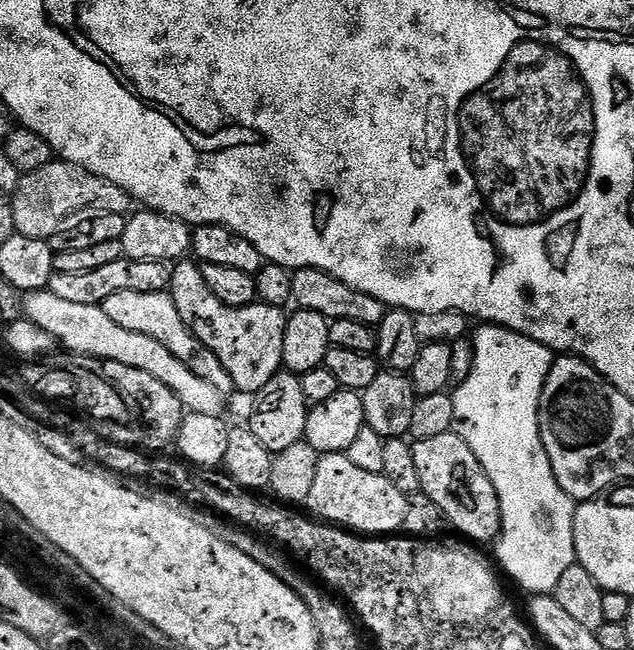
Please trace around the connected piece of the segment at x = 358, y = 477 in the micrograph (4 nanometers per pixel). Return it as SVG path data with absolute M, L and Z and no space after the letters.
M325 452L318 462L306 508L309 513L317 512L312 514L321 521L343 526L356 534L396 534L406 522L408 496L383 475L369 474L354 466L347 454Z

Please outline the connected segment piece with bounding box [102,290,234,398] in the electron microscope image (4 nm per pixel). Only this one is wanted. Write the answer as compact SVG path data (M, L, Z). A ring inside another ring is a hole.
M118 290L118 294L110 294L110 298L104 300L102 307L104 313L115 324L162 342L162 346L166 346L166 350L170 350L170 354L174 354L178 362L186 362L186 366L190 366L190 370L194 370L198 378L211 382L226 398L233 395L232 379L230 374L226 374L226 366L222 366L222 362L214 358L214 353L206 350L202 342L198 342L198 338L186 326L186 322L182 322L182 314L178 314L178 306L174 306L171 291L138 294L134 290Z

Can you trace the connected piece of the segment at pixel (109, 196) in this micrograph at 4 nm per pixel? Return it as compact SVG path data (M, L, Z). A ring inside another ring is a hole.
M53 158L46 166L42 166L42 170L23 173L11 198L17 233L26 238L49 242L54 234L66 234L66 230L74 230L74 226L90 222L90 218L98 218L98 214L128 214L134 208L132 197L122 190L122 186L114 186L114 182L106 182L106 178L98 178L98 174L59 158Z

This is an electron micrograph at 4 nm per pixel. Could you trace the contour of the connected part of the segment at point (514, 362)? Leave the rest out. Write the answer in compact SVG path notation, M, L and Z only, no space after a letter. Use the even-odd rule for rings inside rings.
M484 324L471 337L474 346L474 370L466 382L455 385L451 393L454 402L455 432L464 439L466 446L474 450L482 470L490 474L498 502L502 510L500 535L495 541L496 556L504 567L504 572L520 588L525 588L532 596L547 596L555 593L562 574L577 563L574 546L574 514L576 504L558 486L546 446L542 446L540 433L540 399L546 386L546 378L552 369L554 353L542 342L526 338L509 328L498 324Z

